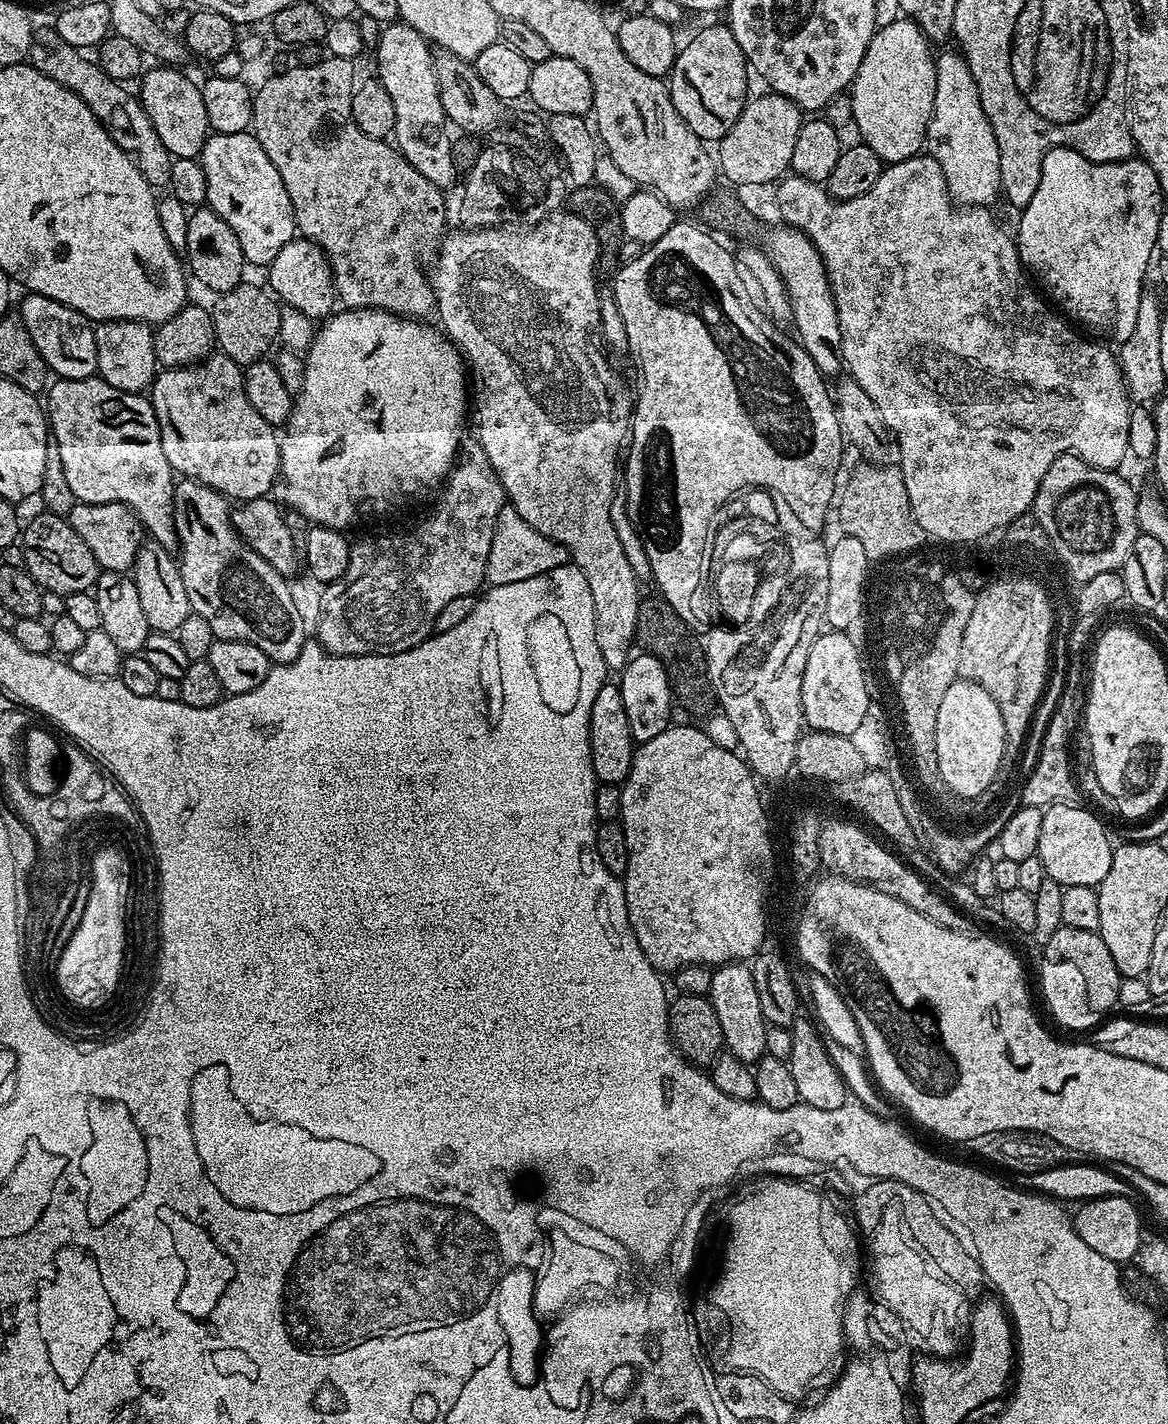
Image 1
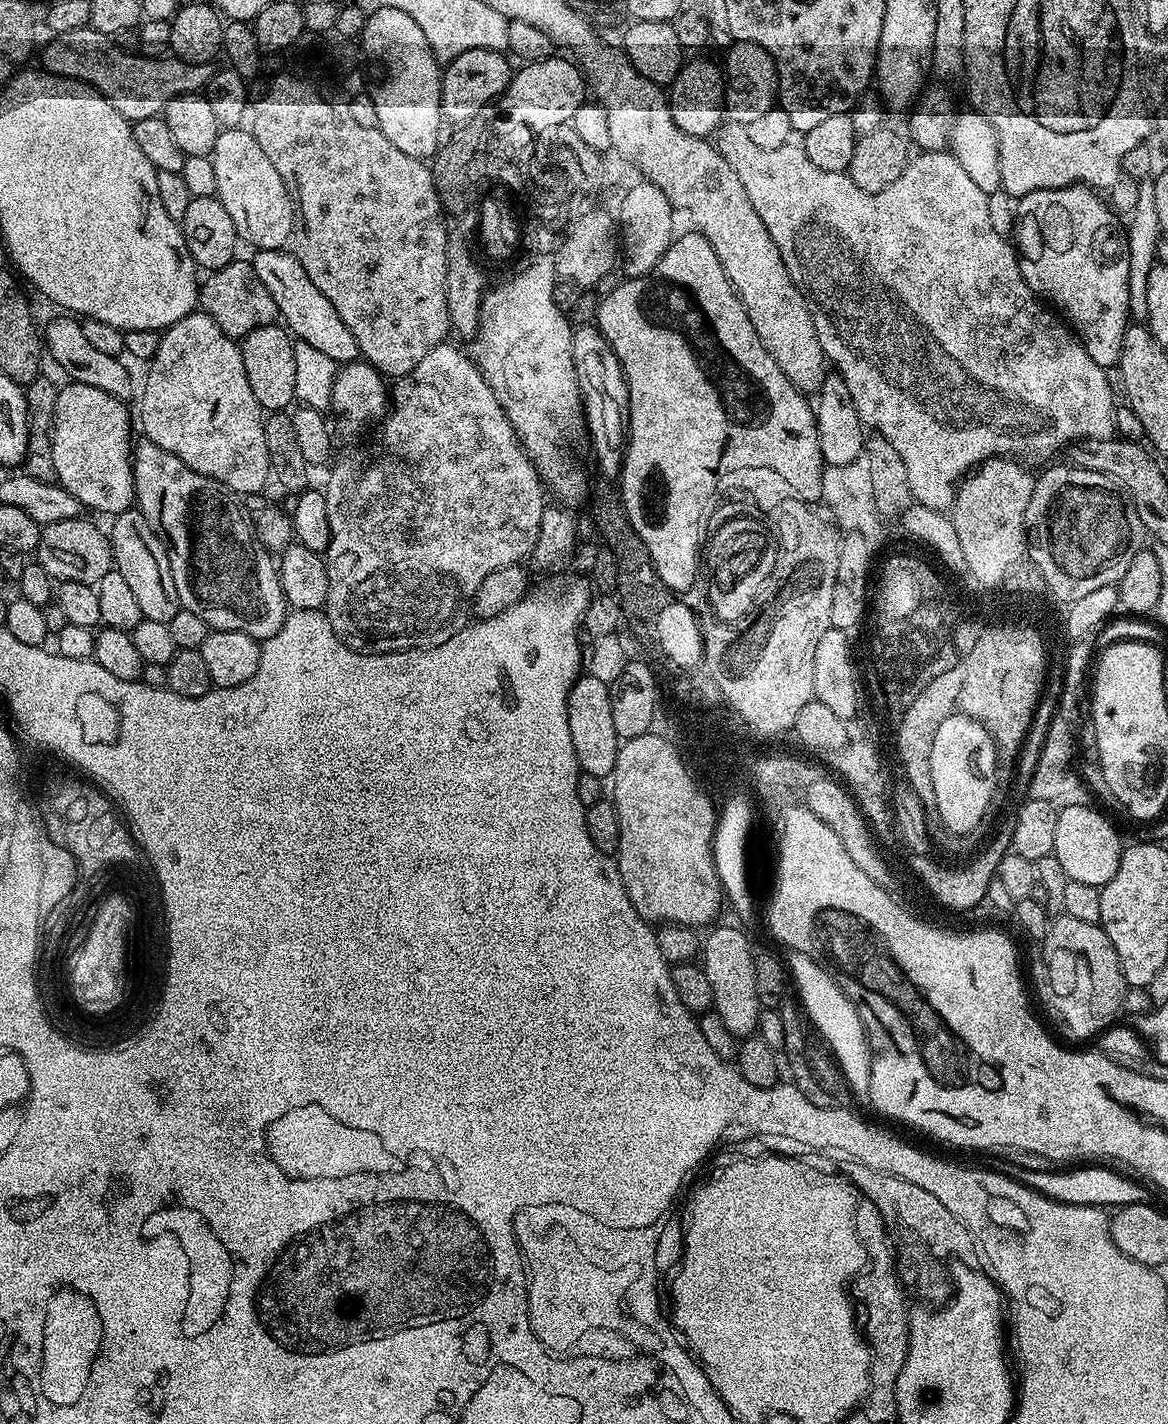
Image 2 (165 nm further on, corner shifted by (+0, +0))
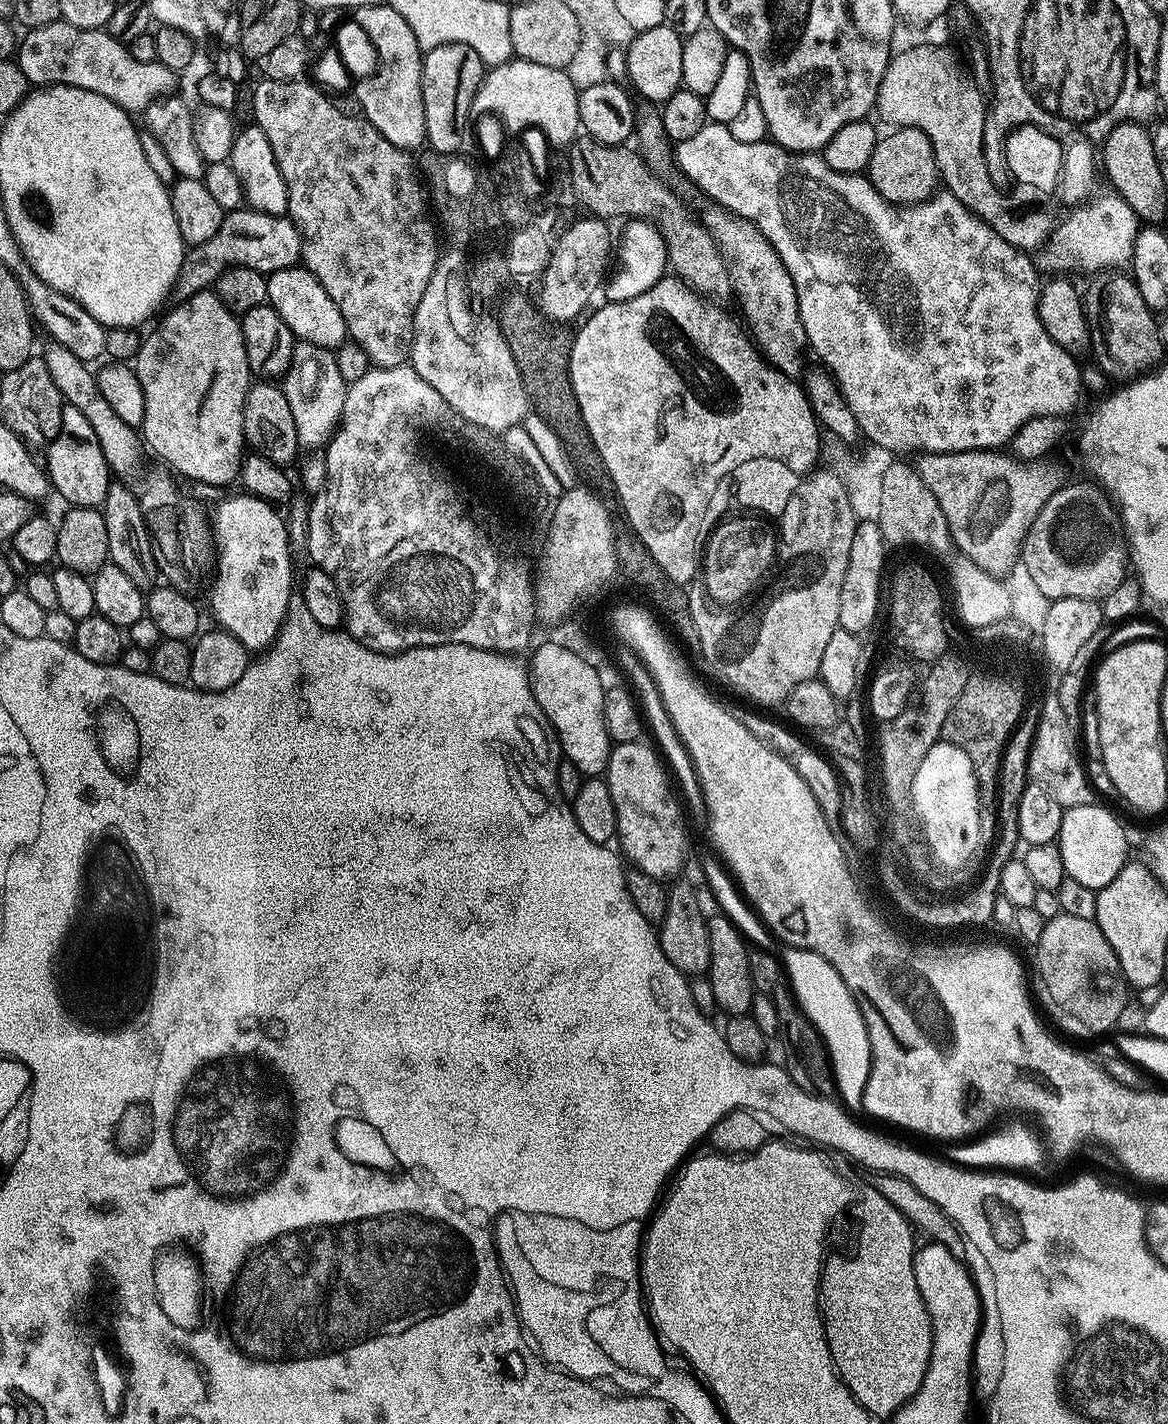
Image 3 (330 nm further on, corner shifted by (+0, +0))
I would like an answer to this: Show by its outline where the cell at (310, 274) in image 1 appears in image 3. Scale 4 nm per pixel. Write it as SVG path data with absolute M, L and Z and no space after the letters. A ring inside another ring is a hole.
M303 266L278 270L267 273L268 296L267 303L272 305L272 309L290 326L292 335L297 341L322 346L329 350L335 350L349 339L346 330L346 322L334 306L334 298L322 290L322 282L314 278L314 274Z

